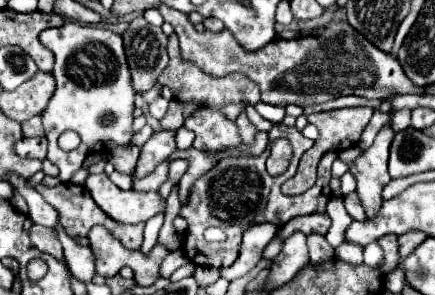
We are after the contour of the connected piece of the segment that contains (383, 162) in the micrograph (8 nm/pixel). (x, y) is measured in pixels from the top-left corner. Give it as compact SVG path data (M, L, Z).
M390 120L378 132L374 144L364 150L350 166L356 179L356 190L364 198L364 210L368 218L374 218L382 206L382 190L392 180L388 174L388 150L394 138Z

